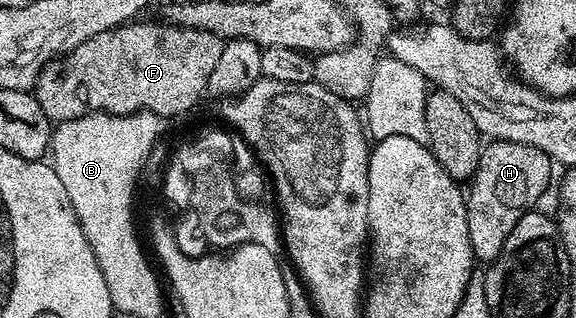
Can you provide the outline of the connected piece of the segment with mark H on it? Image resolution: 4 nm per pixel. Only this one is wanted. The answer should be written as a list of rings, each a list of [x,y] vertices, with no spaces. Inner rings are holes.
[[[504,139],[488,142],[479,158],[475,175],[469,180],[466,192],[467,220],[469,221],[469,245],[480,264],[489,265],[505,249],[513,225],[521,221],[527,211],[547,191],[551,179],[553,160],[541,149],[524,143],[514,143]]]

